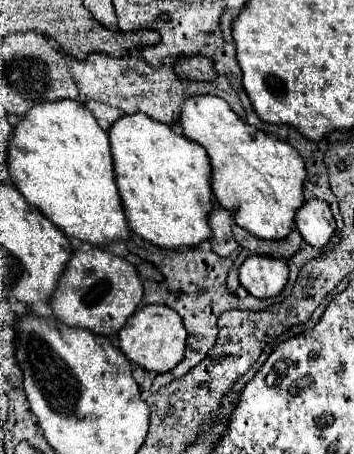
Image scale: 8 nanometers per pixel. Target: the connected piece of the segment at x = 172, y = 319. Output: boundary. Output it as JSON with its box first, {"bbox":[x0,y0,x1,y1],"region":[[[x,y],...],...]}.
{"bbox":[117,305,187,373],"region":[[[143,305],[127,319],[117,337],[119,337],[119,349],[125,353],[129,361],[141,365],[147,371],[165,373],[173,369],[177,363],[181,363],[187,331],[183,327],[181,317],[173,309],[163,305]]]}

